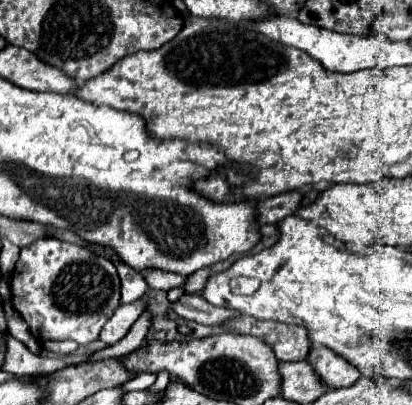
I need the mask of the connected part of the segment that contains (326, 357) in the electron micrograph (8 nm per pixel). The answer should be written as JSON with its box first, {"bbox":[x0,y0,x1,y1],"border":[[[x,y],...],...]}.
{"bbox":[307,346,361,388],"border":[[[313,346],[307,360],[327,388],[347,388],[361,378],[361,372],[353,364],[345,362],[345,358],[333,354],[329,348]]]}

